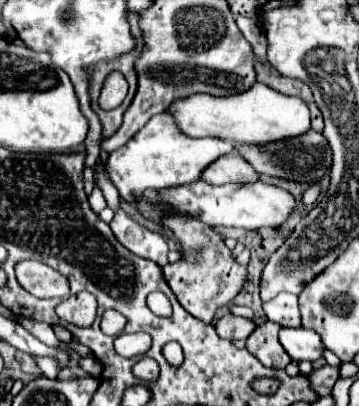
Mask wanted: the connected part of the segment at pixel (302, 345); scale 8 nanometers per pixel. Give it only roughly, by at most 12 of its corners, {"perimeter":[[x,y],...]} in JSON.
{"perimeter":[[280,329],[280,343],[294,361],[322,357],[318,333]]}

